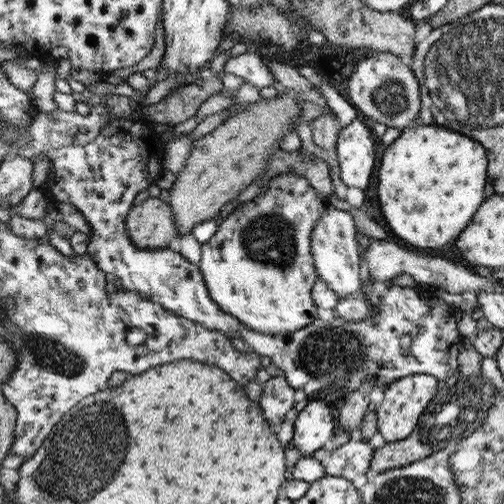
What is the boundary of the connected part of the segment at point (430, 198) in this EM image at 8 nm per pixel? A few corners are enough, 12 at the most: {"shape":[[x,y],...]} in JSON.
{"shape":[[440,125],[380,156],[386,226],[412,248],[458,238],[484,202],[487,149]]}

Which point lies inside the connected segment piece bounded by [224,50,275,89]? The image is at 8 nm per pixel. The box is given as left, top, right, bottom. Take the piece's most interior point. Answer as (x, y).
(249, 66)

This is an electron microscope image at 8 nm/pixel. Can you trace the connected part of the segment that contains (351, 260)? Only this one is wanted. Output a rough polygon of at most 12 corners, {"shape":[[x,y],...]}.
{"shape":[[328,204],[311,236],[320,279],[360,288],[353,211]]}

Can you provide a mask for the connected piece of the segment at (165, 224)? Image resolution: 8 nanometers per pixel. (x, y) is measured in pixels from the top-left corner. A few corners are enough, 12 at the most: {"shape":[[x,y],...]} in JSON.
{"shape":[[148,198],[127,215],[140,248],[170,248],[178,236],[167,200]]}

